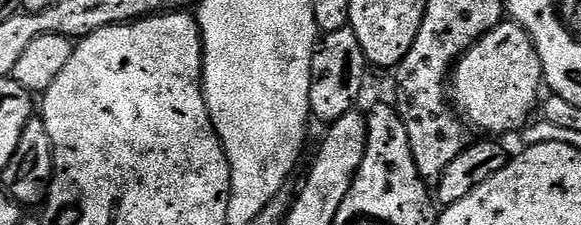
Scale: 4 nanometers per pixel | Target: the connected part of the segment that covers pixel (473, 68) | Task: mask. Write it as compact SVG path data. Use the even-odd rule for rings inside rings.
M502 22L496 24L494 28L485 35L482 40L476 40L474 44L462 54L461 59L453 65L451 69L451 103L458 116L465 121L466 125L472 126L474 129L482 128L482 133L485 134L497 134L493 132L517 132L525 123L529 120L529 115L533 112L533 107L535 109L539 104L539 97L542 88L543 92L543 77L541 74L541 59L537 53L537 47L533 45L533 39L531 39L527 33L525 33L524 28L519 24L514 24L512 22Z

